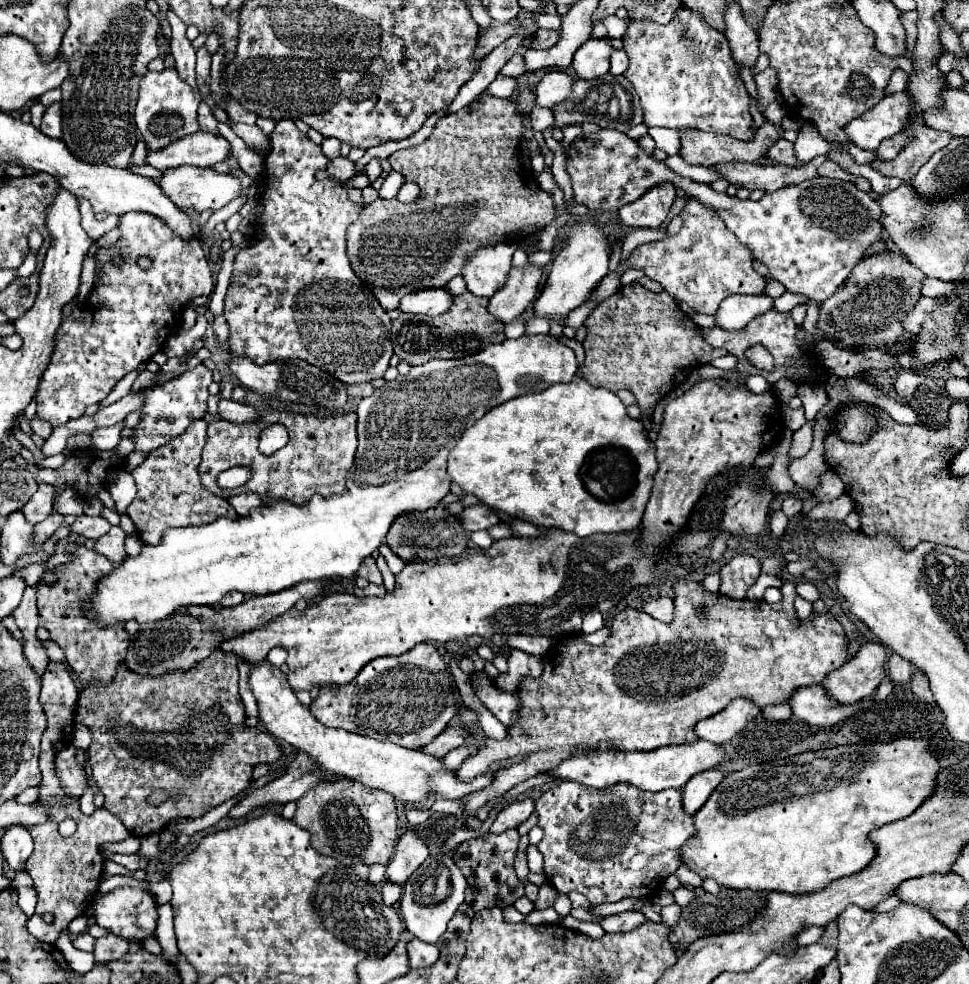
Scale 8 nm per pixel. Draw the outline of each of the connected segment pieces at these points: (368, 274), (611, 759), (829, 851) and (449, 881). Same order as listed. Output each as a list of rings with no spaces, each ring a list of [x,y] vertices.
[[[486,91],[476,97],[478,101],[478,107],[472,109],[470,105],[456,111],[456,113],[450,113],[446,117],[442,117],[442,121],[438,121],[438,125],[434,127],[434,133],[422,143],[422,145],[416,145],[416,147],[408,147],[408,149],[402,149],[402,151],[396,151],[388,157],[390,165],[394,167],[394,171],[398,171],[400,175],[406,175],[406,181],[408,183],[416,183],[420,189],[422,189],[422,199],[414,201],[414,203],[400,203],[398,199],[376,199],[372,203],[366,203],[364,209],[362,209],[362,217],[352,223],[348,227],[348,247],[346,247],[346,253],[348,253],[348,259],[350,259],[350,265],[354,269],[354,273],[358,275],[358,279],[374,293],[374,297],[378,299],[378,303],[386,309],[386,311],[392,311],[398,307],[398,301],[406,295],[406,293],[412,293],[412,291],[418,291],[418,289],[434,289],[434,287],[444,287],[454,275],[460,273],[462,265],[464,265],[464,257],[466,253],[474,253],[474,249],[478,249],[480,245],[494,245],[494,243],[520,243],[524,237],[530,237],[538,231],[542,231],[552,219],[554,219],[554,201],[552,201],[552,195],[542,191],[538,183],[534,183],[534,177],[530,175],[530,171],[520,163],[520,137],[524,133],[524,115],[522,111],[516,107],[514,101],[510,99],[498,99],[498,97],[492,97],[488,95]]]
[[[698,739],[690,745],[670,745],[654,751],[618,751],[614,745],[598,745],[598,749],[588,749],[586,745],[576,745],[568,761],[558,763],[550,775],[560,781],[576,781],[592,789],[608,789],[616,783],[630,783],[644,791],[662,791],[670,787],[684,787],[696,773],[712,769],[724,759],[724,749],[710,741]]]
[[[910,737],[894,739],[890,743],[844,745],[844,747],[808,751],[808,753],[786,757],[786,759],[746,767],[742,771],[736,771],[736,773],[728,775],[722,781],[722,785],[718,785],[718,789],[714,789],[714,793],[710,795],[710,801],[706,801],[706,805],[694,815],[698,833],[694,837],[690,837],[690,841],[682,847],[682,863],[686,863],[692,871],[696,871],[702,879],[712,877],[720,885],[732,887],[732,889],[746,889],[748,887],[752,891],[782,891],[782,893],[792,893],[792,895],[818,891],[834,879],[848,877],[848,875],[854,875],[854,873],[862,871],[876,857],[876,845],[868,837],[870,831],[874,831],[874,829],[878,829],[878,827],[882,827],[890,821],[898,821],[898,819],[904,819],[904,817],[912,815],[930,797],[930,793],[934,793],[938,771],[940,771],[940,759],[936,757],[936,753],[932,753],[930,741],[910,739]]]
[[[444,853],[430,855],[404,883],[400,913],[406,929],[424,943],[436,943],[446,933],[446,925],[454,917],[456,909],[462,905],[464,891],[466,891],[466,879],[454,865],[452,857]]]

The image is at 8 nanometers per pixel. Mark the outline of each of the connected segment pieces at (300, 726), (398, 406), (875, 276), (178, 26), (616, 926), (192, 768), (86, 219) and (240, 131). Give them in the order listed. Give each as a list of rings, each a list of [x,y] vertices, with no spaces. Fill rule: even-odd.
[[[262,661],[260,665],[254,665],[250,671],[250,687],[258,699],[258,709],[260,709],[260,719],[270,735],[276,739],[286,741],[298,751],[304,751],[310,759],[314,759],[324,771],[330,771],[338,777],[360,781],[362,785],[370,789],[382,789],[390,793],[394,799],[410,805],[418,805],[420,801],[426,799],[428,793],[438,793],[444,795],[444,799],[460,799],[466,797],[474,791],[480,791],[488,787],[494,781],[494,773],[506,765],[514,765],[522,761],[522,757],[512,757],[500,763],[490,765],[486,773],[482,773],[478,779],[472,781],[460,781],[456,771],[448,771],[444,767],[444,761],[438,757],[430,757],[428,753],[414,751],[414,749],[404,749],[398,747],[390,741],[378,741],[370,737],[362,737],[356,733],[348,733],[344,729],[328,729],[322,723],[314,719],[308,707],[304,707],[294,691],[288,685],[286,675],[270,665],[268,661]]]
[[[522,335],[520,339],[506,339],[500,345],[488,345],[484,351],[464,359],[432,359],[424,365],[416,365],[408,375],[386,381],[358,403],[358,451],[342,495],[316,495],[306,505],[280,499],[250,511],[248,517],[218,519],[200,527],[168,529],[158,545],[144,543],[136,557],[124,557],[114,571],[96,583],[94,595],[88,597],[88,607],[80,605],[80,609],[100,629],[108,629],[126,621],[152,623],[166,619],[188,605],[216,605],[230,591],[268,595],[308,579],[352,577],[360,563],[380,547],[396,517],[436,507],[450,493],[452,479],[446,471],[448,453],[470,425],[492,407],[514,397],[544,391],[554,383],[570,383],[576,369],[578,361],[574,351],[550,335]]]
[[[886,251],[860,261],[854,273],[820,307],[818,329],[828,341],[842,341],[858,347],[880,347],[904,341],[902,319],[920,297],[920,279],[924,275],[896,251]]]
[[[168,11],[168,21],[172,27],[172,55],[176,59],[176,69],[178,75],[182,77],[182,81],[188,81],[188,85],[194,85],[194,89],[200,91],[200,87],[196,85],[196,73],[194,73],[194,65],[196,65],[196,53],[192,49],[192,43],[186,39],[186,25],[174,17],[172,11]]]
[[[624,911],[624,913],[602,919],[600,925],[606,933],[620,933],[620,931],[624,933],[624,931],[630,931],[630,929],[642,925],[644,921],[646,921],[646,917],[640,911]]]
[[[222,649],[212,651],[210,657],[190,671],[162,677],[142,677],[120,665],[116,679],[110,685],[84,689],[76,709],[76,723],[82,723],[92,731],[88,761],[92,779],[106,795],[104,809],[112,811],[134,837],[148,837],[160,833],[168,823],[176,823],[178,819],[204,815],[208,809],[244,791],[252,781],[252,769],[258,763],[274,763],[282,755],[268,733],[256,733],[258,729],[246,727],[244,719],[246,713],[238,695],[238,657],[224,653]],[[154,789],[182,793],[184,797],[174,797],[174,801],[152,807],[146,797],[150,797]]]
[[[79,198],[79,210],[81,213],[81,225],[92,239],[92,243],[98,243],[98,239],[102,239],[108,231],[112,231],[118,223],[116,215],[108,215],[104,221],[98,221],[92,211],[90,202],[87,199]]]
[[[230,123],[232,131],[246,143],[246,145],[256,145],[256,147],[264,147],[268,143],[268,139],[264,137],[262,129],[258,125],[244,125],[244,123]]]

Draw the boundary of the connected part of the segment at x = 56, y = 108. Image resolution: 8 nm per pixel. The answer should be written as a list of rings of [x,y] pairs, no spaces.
[[[52,103],[44,117],[42,117],[42,125],[40,131],[48,137],[60,137],[62,135],[62,111],[60,111],[60,103]]]

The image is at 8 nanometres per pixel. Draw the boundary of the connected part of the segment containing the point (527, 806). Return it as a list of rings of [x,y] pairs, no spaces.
[[[522,799],[522,801],[514,801],[510,805],[506,805],[498,817],[494,819],[492,827],[490,827],[490,833],[502,833],[502,831],[508,831],[512,827],[518,827],[520,823],[524,823],[534,811],[534,801],[532,799]]]

